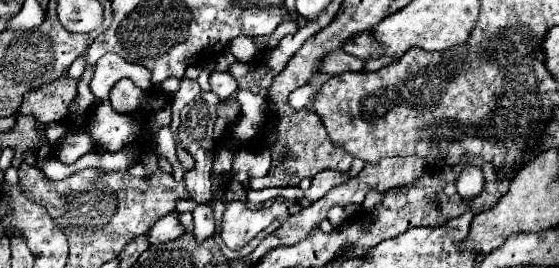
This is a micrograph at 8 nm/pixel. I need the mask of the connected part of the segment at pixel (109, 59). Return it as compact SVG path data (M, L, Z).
M105 54L103 58L99 58L99 62L95 64L95 74L91 80L91 92L95 94L95 98L99 100L107 100L111 88L121 80L121 78L131 78L139 88L149 90L151 82L149 82L149 70L143 66L135 66L129 64L127 60L119 58L119 54Z

